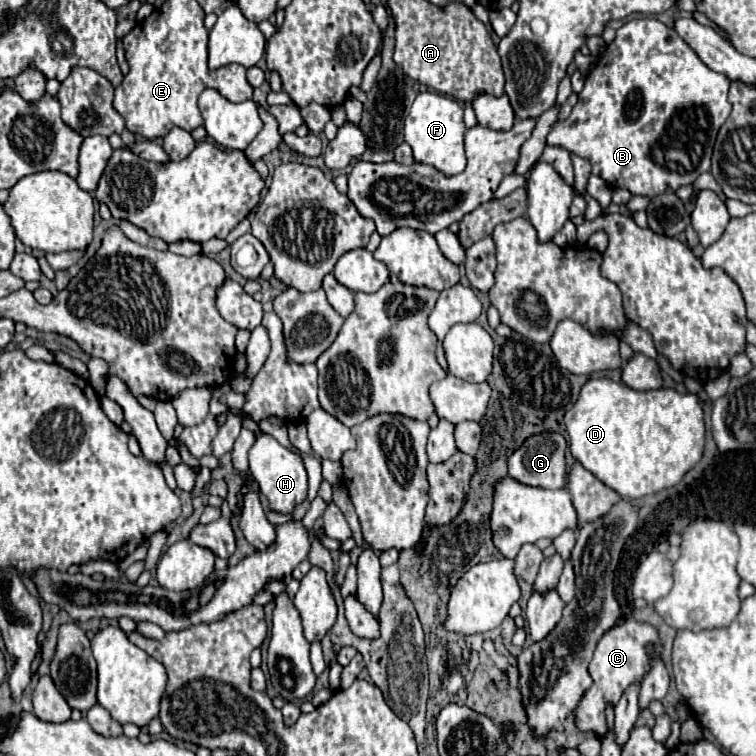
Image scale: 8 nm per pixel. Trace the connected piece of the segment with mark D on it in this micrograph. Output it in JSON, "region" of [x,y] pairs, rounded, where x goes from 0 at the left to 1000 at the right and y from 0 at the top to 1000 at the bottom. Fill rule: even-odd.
{"region":[[[905,497],[905,508],[910,513],[907,521],[899,521],[889,513],[844,519],[823,505],[810,505],[804,500],[780,500],[770,511],[770,519],[759,537],[746,550],[751,593],[759,608],[828,661],[841,661],[894,643],[902,630],[923,614],[931,595],[931,548],[921,524],[926,519],[926,508],[913,497]]]}

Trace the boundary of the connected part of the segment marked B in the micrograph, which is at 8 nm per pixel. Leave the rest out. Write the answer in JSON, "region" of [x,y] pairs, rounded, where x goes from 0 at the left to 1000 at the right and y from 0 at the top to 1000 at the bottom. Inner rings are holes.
{"region":[[[841,24],[841,26],[833,26],[828,29],[823,37],[817,37],[815,42],[815,53],[810,58],[804,58],[802,69],[791,77],[786,93],[780,95],[780,101],[772,106],[772,119],[765,124],[765,135],[762,140],[757,143],[754,153],[749,159],[738,159],[738,164],[733,164],[733,169],[728,172],[728,177],[722,180],[722,190],[728,193],[741,193],[741,196],[749,196],[751,201],[759,201],[775,212],[780,212],[783,217],[783,230],[799,235],[810,249],[828,249],[833,251],[836,257],[841,259],[870,259],[876,257],[881,249],[889,249],[889,251],[897,251],[899,246],[907,246],[907,243],[915,243],[926,230],[937,228],[939,225],[939,206],[942,206],[942,196],[944,196],[944,185],[947,185],[947,177],[952,172],[952,167],[960,161],[963,151],[966,151],[966,135],[963,135],[963,116],[966,116],[966,103],[960,98],[952,98],[952,95],[944,95],[939,93],[926,77],[923,71],[894,45],[894,40],[878,34],[876,29],[870,29],[868,24]],[[870,185],[870,212],[862,212],[860,206],[865,206],[865,188]]]}

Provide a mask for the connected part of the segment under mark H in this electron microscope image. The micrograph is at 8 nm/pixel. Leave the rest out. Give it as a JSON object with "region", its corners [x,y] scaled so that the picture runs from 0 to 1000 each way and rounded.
{"region":[[[347,574],[339,579],[336,590],[331,593],[331,624],[344,646],[344,653],[354,664],[354,672],[370,680],[384,680],[394,667],[405,661],[405,622],[394,601],[376,593],[368,582],[362,582],[354,574]]]}

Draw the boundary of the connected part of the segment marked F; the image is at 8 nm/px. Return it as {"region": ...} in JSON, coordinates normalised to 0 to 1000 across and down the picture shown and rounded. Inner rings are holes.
{"region":[[[558,122],[550,127],[534,164],[534,185],[548,198],[548,212],[571,217],[590,233],[608,230],[616,222],[614,206],[614,143],[595,127],[579,122]]]}

